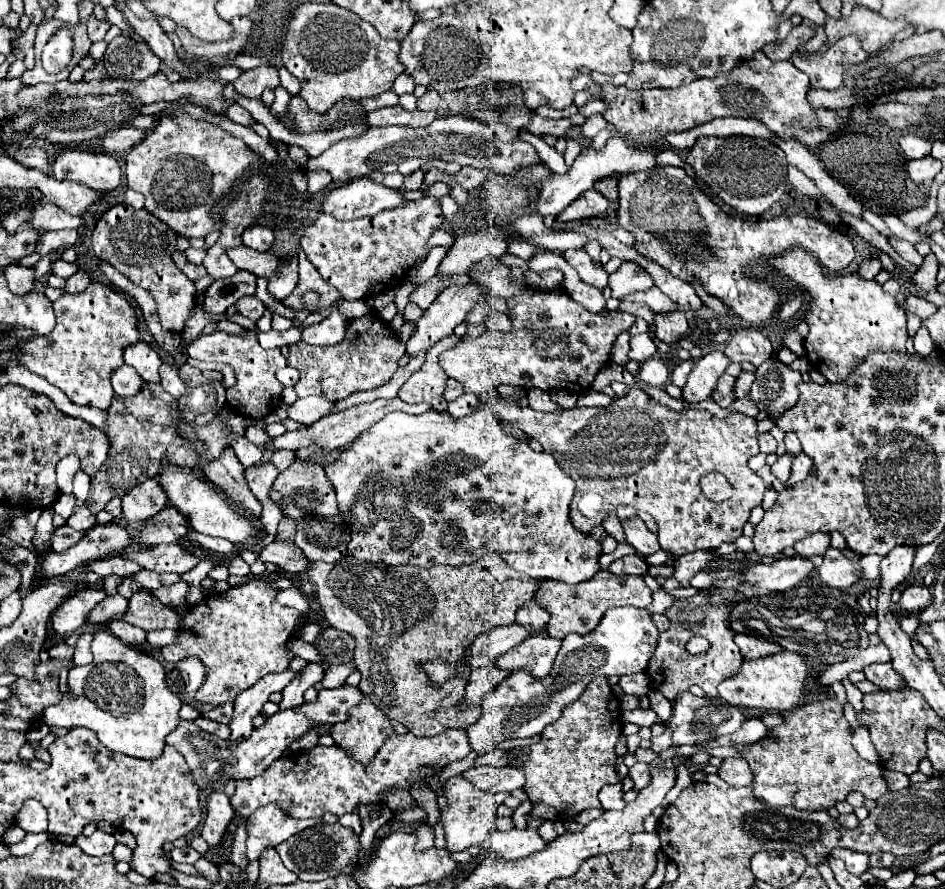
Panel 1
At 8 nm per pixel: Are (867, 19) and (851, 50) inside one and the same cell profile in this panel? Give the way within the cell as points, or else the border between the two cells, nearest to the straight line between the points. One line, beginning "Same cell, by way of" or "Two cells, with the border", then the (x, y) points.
Two cells, with the border (816, 53), (823, 55), (837, 40), (853, 35), (860, 40), (862, 49), (870, 55)

